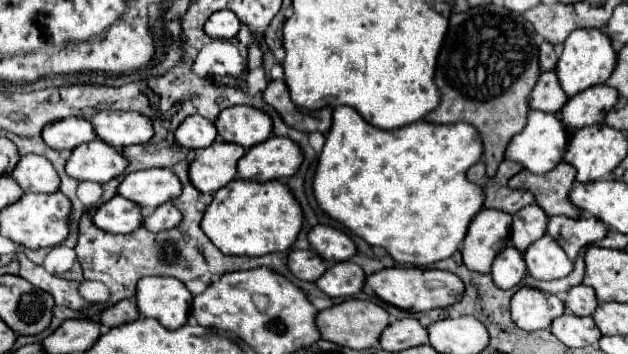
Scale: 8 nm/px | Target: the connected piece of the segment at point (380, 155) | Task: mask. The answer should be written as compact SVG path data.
M339 106L333 112L333 126L319 156L313 192L319 206L333 220L347 226L371 246L387 248L399 264L429 266L453 256L467 234L469 222L483 208L483 188L467 180L467 170L481 156L483 142L471 124L431 124L419 120L397 130L379 130L365 122L351 106Z

